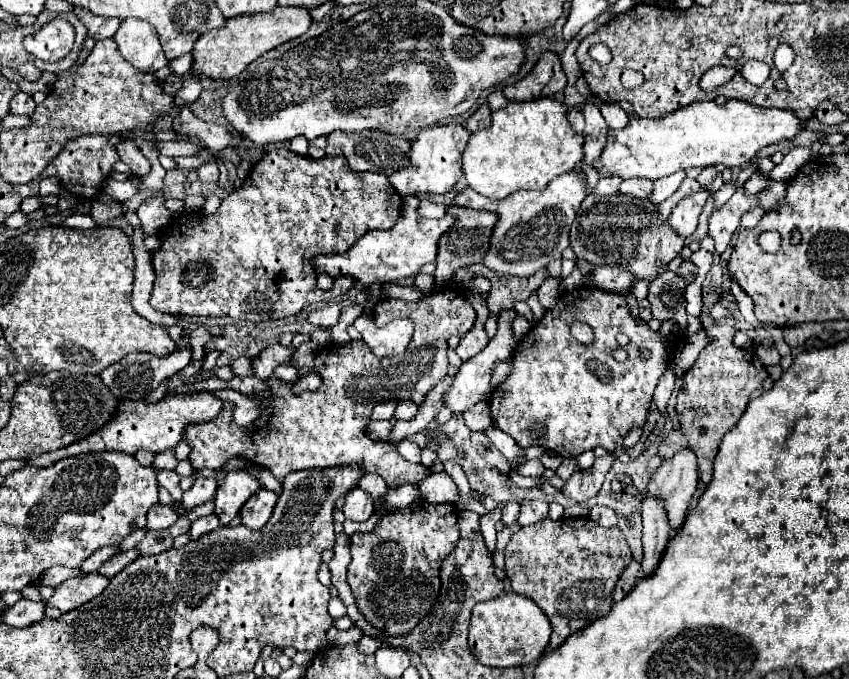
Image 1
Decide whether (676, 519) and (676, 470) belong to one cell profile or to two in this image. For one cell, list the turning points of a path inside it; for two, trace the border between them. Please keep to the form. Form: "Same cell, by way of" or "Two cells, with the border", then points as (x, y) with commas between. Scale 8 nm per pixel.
Same cell, by way of (678, 495)

